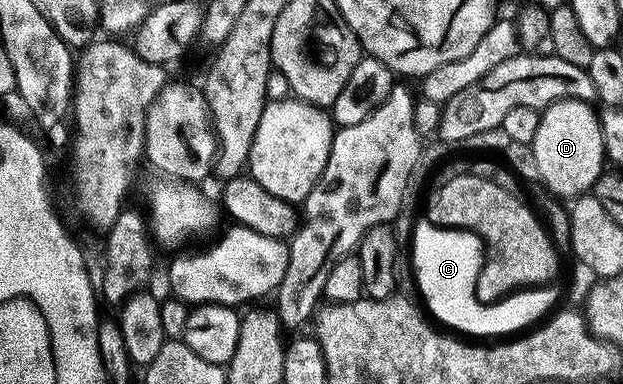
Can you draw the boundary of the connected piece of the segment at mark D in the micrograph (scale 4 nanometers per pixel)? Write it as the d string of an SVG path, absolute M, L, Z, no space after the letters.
M556 100L548 108L542 109L537 126L537 138L531 144L536 155L539 171L538 179L548 188L555 198L574 198L590 193L595 186L595 179L605 171L605 153L603 151L603 125L600 113L591 109L585 100Z

